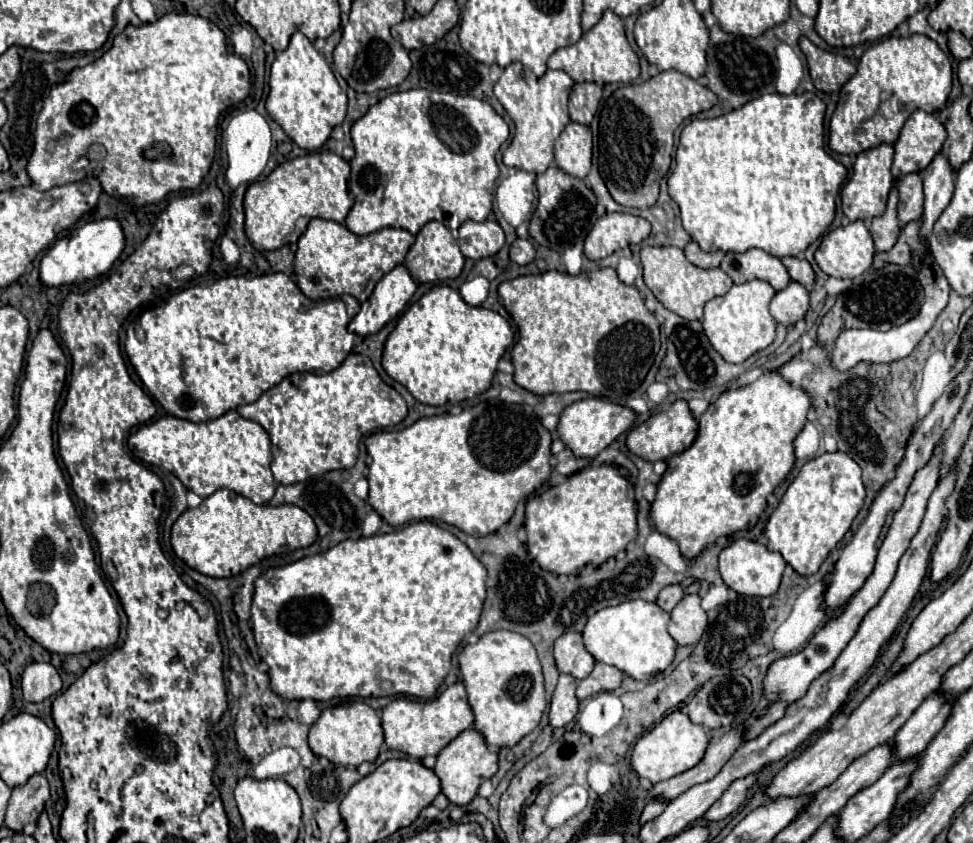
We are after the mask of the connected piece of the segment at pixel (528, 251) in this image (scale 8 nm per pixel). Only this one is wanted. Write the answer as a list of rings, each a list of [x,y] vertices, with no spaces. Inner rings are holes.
[[[517,238],[513,244],[511,244],[511,250],[509,250],[509,256],[515,264],[519,266],[525,266],[529,262],[533,262],[535,258],[535,248],[529,240],[523,240],[523,238]]]

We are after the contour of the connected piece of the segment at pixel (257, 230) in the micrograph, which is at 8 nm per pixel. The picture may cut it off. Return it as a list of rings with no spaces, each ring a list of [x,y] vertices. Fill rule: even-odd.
[[[323,150],[315,154],[287,160],[277,166],[267,178],[249,184],[245,192],[245,234],[257,250],[277,250],[285,244],[297,242],[305,232],[309,220],[323,218],[343,222],[353,206],[353,196],[347,186],[349,162],[339,154]]]

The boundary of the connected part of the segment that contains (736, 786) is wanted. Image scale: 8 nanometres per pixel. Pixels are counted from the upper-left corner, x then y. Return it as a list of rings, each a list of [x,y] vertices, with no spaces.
[[[757,774],[753,776],[747,776],[747,778],[741,778],[741,780],[735,780],[727,792],[703,814],[703,820],[705,822],[719,822],[723,818],[727,818],[729,814],[733,814],[745,800],[745,794],[749,790],[749,786],[753,786]]]

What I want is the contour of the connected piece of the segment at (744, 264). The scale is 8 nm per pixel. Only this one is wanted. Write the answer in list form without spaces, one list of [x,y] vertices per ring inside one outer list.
[[[751,248],[741,254],[727,252],[721,262],[721,270],[727,272],[735,284],[759,278],[769,282],[775,290],[783,290],[791,282],[783,262],[759,248]]]

